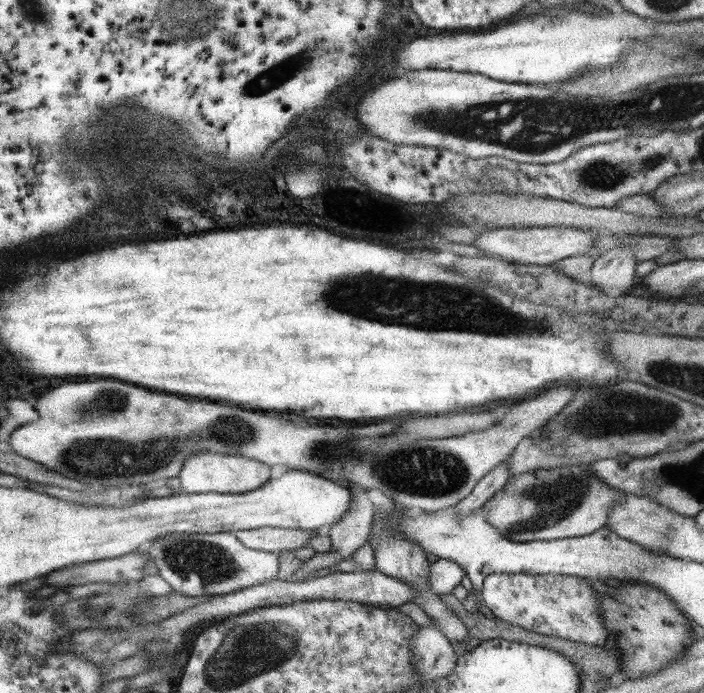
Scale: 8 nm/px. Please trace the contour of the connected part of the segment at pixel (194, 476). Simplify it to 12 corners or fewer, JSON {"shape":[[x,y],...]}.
{"shape":[[198,452],[178,477],[182,492],[244,494],[271,467],[238,454]]}

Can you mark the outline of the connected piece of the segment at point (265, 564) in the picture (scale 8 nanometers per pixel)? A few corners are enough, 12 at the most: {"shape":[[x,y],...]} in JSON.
{"shape":[[174,532],[144,547],[184,596],[278,579],[279,553],[231,532]]}

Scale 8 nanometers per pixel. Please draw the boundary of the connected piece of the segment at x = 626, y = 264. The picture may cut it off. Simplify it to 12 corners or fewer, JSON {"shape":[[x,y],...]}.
{"shape":[[618,245],[594,261],[590,284],[627,294],[638,278],[634,249]]}

